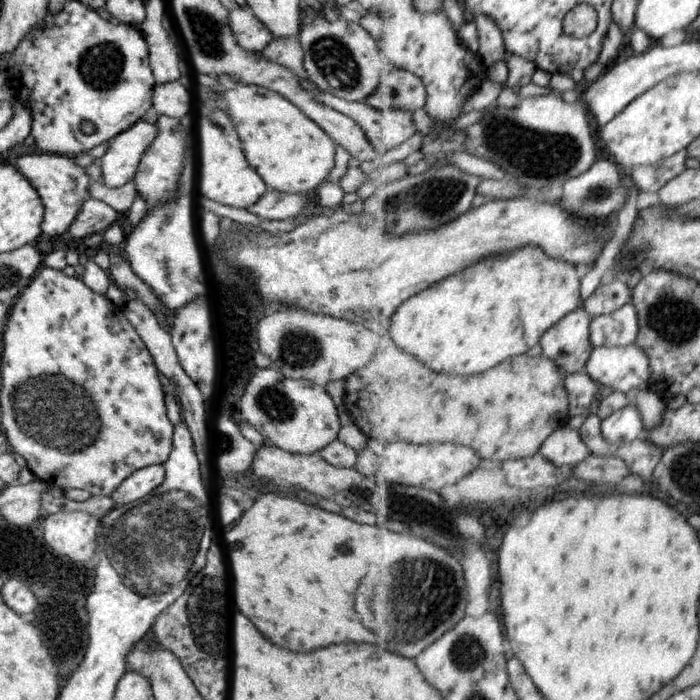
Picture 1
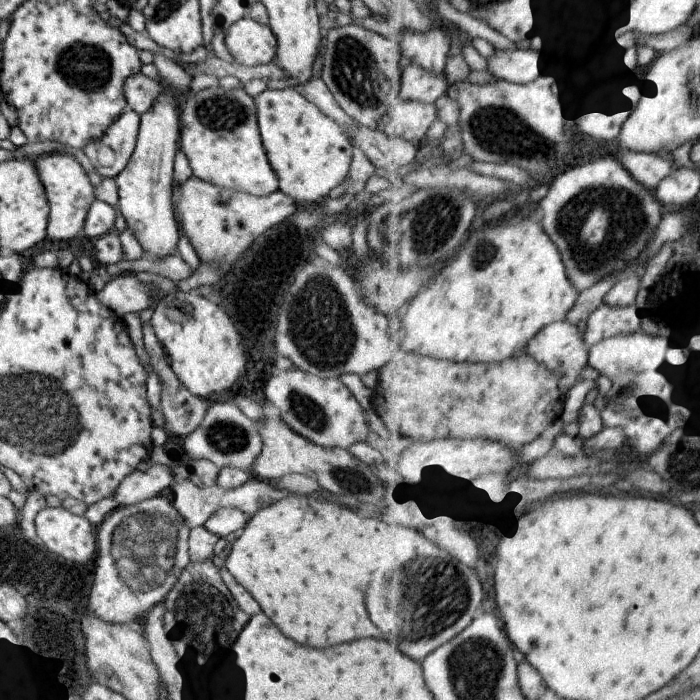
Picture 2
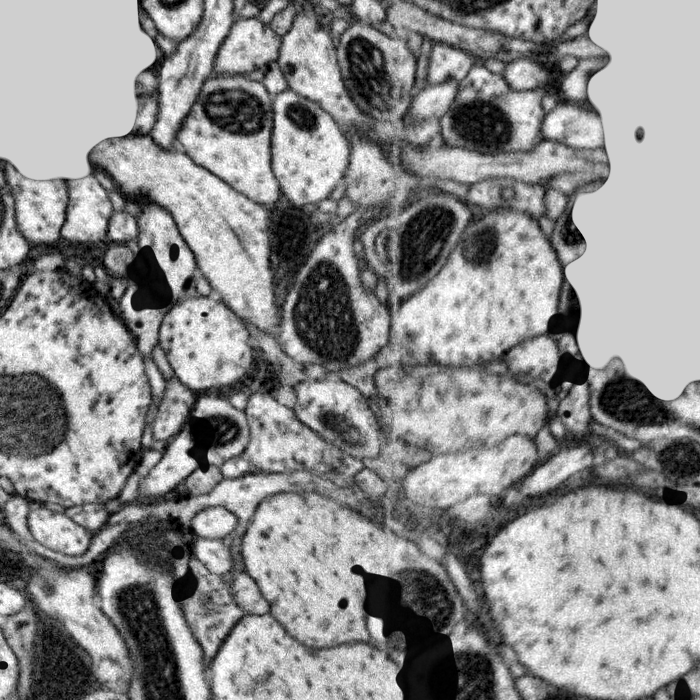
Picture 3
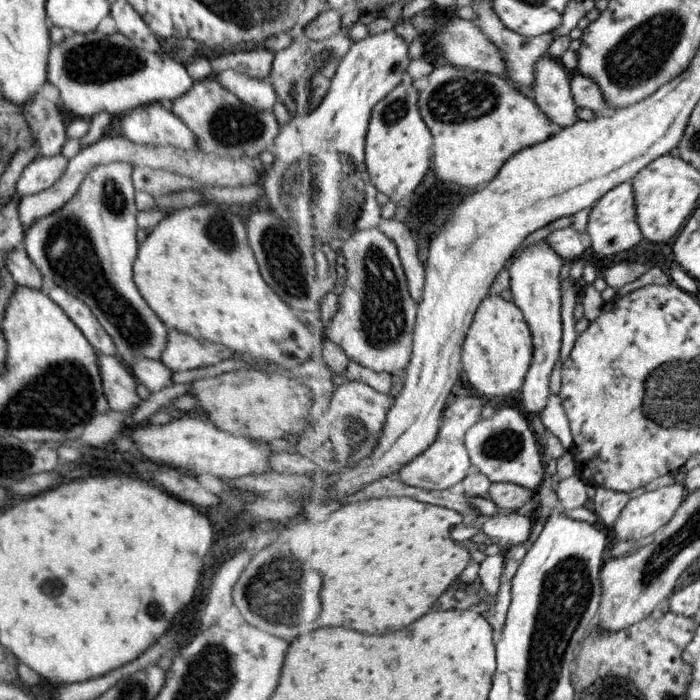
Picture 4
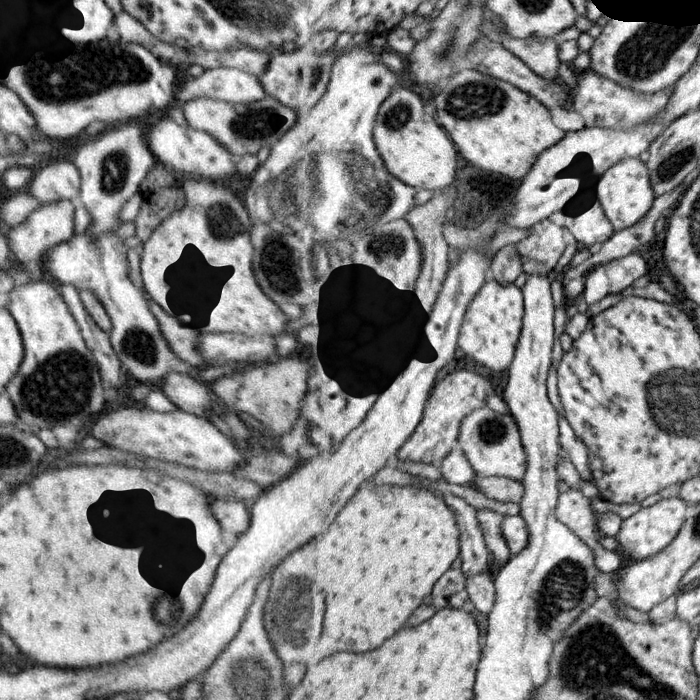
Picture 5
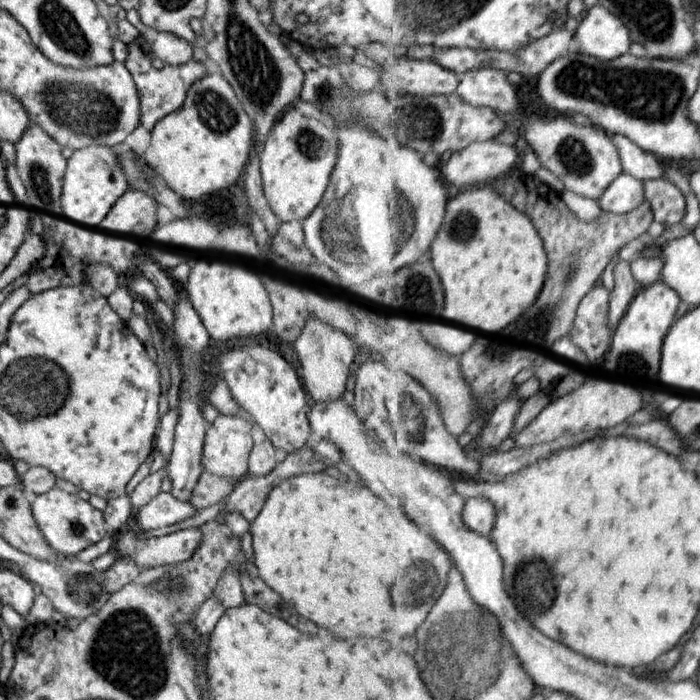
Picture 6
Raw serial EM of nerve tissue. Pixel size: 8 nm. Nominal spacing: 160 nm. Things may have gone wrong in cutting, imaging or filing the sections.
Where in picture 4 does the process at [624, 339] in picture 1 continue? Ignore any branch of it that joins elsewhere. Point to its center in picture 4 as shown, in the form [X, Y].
[100, 342]

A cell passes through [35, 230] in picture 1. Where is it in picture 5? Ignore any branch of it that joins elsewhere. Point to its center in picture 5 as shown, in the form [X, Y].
[622, 187]

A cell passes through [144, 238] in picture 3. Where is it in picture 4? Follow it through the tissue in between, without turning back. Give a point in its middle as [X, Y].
[535, 273]

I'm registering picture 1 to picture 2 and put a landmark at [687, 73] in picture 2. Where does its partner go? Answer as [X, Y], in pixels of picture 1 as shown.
[681, 74]

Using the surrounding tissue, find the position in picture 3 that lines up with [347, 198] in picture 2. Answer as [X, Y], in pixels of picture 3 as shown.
[352, 199]

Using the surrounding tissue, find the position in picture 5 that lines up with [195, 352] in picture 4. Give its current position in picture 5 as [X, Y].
[196, 348]

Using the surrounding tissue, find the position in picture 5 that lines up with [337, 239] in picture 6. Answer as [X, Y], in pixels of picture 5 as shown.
[362, 213]

